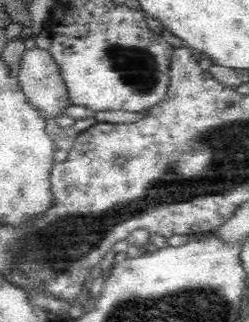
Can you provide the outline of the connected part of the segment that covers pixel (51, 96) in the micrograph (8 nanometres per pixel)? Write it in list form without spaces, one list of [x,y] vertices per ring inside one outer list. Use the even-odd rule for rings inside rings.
[[[34,48],[24,54],[22,69],[19,75],[19,86],[25,96],[25,101],[38,112],[52,117],[67,115],[68,107],[72,107],[67,85],[61,79],[56,63],[53,62],[48,50]]]

